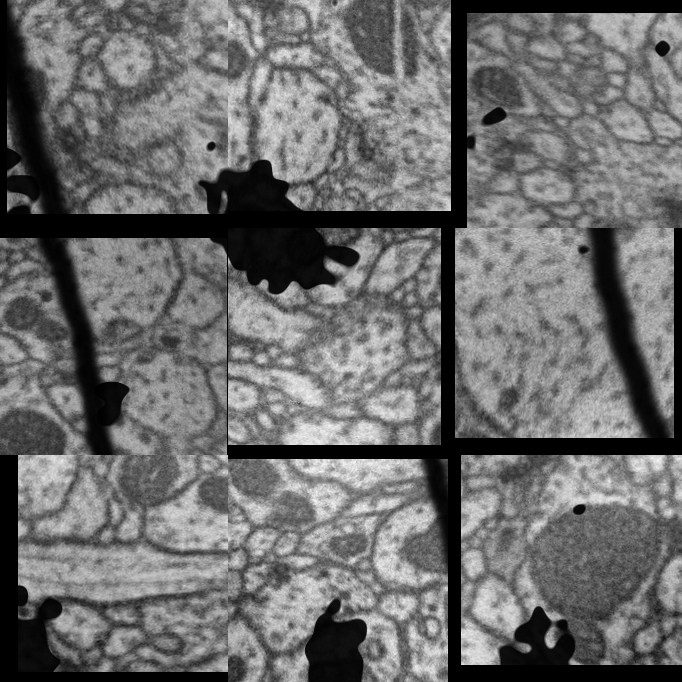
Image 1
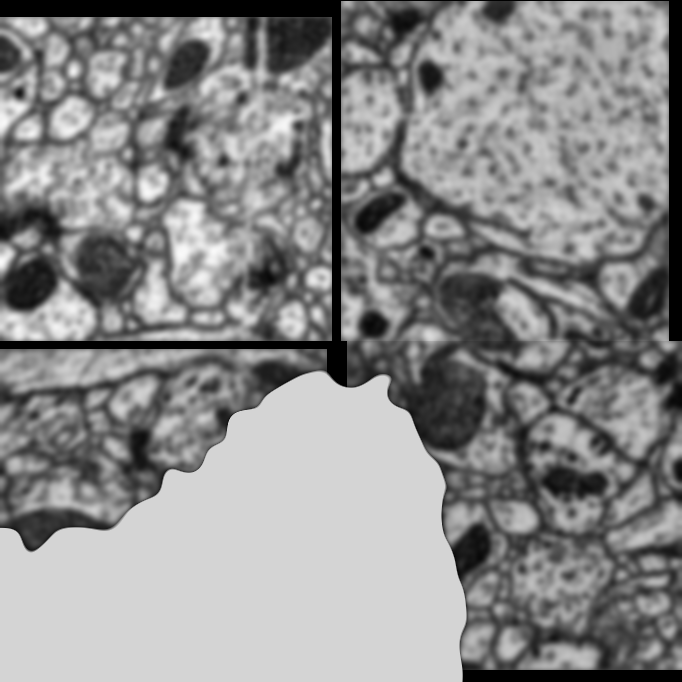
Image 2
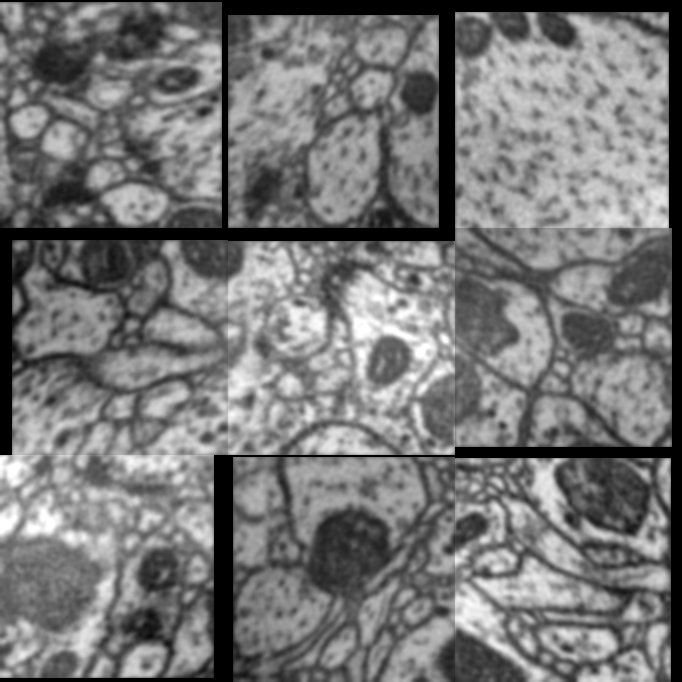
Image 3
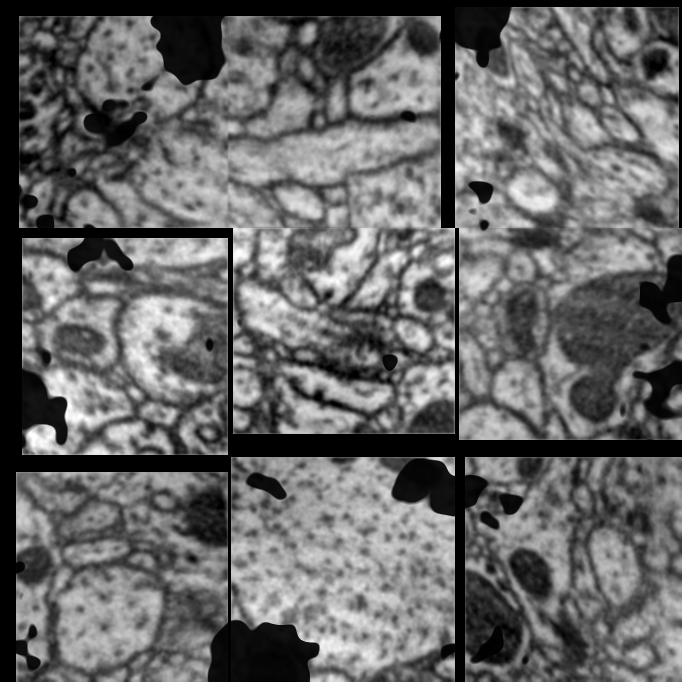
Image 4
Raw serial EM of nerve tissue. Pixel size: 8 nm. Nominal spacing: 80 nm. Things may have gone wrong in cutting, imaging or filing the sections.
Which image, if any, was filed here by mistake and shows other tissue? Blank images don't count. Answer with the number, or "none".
none

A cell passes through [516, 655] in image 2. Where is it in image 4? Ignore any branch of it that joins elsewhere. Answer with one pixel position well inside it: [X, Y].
[368, 396]

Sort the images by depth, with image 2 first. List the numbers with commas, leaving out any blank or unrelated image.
2, 1, 4, 3

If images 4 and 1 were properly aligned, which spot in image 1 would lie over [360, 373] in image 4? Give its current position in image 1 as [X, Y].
[373, 377]

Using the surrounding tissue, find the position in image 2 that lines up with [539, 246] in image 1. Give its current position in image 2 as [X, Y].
[608, 54]

